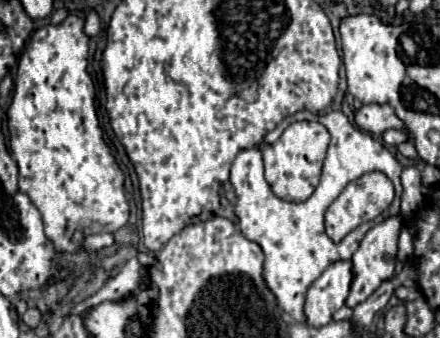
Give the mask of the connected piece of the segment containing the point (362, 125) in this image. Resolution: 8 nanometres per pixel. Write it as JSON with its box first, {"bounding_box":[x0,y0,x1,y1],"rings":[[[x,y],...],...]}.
{"bounding_box":[355,105,403,135],"rings":[[[363,105],[355,111],[355,123],[359,129],[373,135],[381,135],[387,129],[403,129],[391,105]]]}

